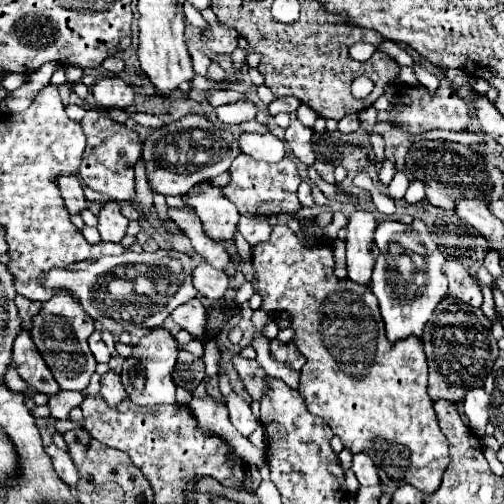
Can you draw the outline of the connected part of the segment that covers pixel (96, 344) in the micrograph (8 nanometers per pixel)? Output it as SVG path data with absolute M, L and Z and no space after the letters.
M95 331L95 333L89 337L89 347L91 347L91 351L93 351L93 355L95 355L95 359L97 359L99 363L109 363L111 353L109 353L107 345L101 341L99 331Z

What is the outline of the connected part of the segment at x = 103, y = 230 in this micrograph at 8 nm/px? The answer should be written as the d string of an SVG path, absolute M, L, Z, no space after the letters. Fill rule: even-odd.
M105 203L97 215L97 231L101 233L101 241L119 243L127 233L127 223L129 221L119 211L119 203Z

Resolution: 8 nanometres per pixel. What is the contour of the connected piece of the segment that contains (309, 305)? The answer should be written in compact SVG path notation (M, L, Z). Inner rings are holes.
M277 225L269 241L251 249L253 267L257 271L255 291L263 297L261 309L267 313L291 313L291 327L295 329L295 345L307 357L301 369L299 391L313 415L323 417L333 433L345 443L351 453L367 453L379 469L381 483L407 483L423 493L435 493L441 485L443 471L449 465L449 445L443 437L433 401L427 395L427 361L423 343L415 337L397 341L393 347L385 337L385 327L379 315L379 305L369 287L357 285L349 279L337 281L333 275L331 247L305 249L297 235L287 225ZM385 471L405 471L391 477Z

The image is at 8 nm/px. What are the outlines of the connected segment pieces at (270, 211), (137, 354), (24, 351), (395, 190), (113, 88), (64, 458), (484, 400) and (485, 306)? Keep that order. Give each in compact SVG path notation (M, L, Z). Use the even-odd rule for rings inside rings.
M241 153L231 169L229 183L225 185L225 197L233 201L241 215L245 217L271 217L271 215L297 215L301 211L301 203L297 199L297 187L301 183L301 175L295 163L285 157L279 163L263 163L253 157Z
M167 329L149 331L137 341L133 353L125 359L121 371L121 381L125 385L125 391L135 405L171 405L175 401L177 387L171 379L171 373L177 361L177 351L179 351L177 341Z
M21 331L13 345L13 361L19 377L31 385L35 391L53 395L59 391L57 381L53 379L49 367L45 365L41 353L37 353L37 347L33 345L33 339L29 337L29 331Z
M397 171L395 177L393 177L393 181L391 181L391 185L387 187L387 193L389 194L389 197L394 199L403 199L407 187L409 187L409 179L407 179L407 175L405 175L403 171Z
M103 77L91 89L93 89L93 97L97 99L97 105L101 107L127 109L135 99L133 87L127 85L121 77Z
M49 445L49 447L45 449L45 453L51 457L53 469L55 469L55 473L59 475L59 479L61 479L63 483L67 483L71 489L77 487L77 483L79 483L79 471L75 469L75 463L73 463L71 455L69 455L67 451L57 449L55 445Z
M471 389L465 397L463 409L465 409L465 415L469 419L471 431L475 435L483 437L485 425L489 419L489 395L485 393L485 389Z
M479 281L478 283L481 287L483 295L483 303L481 305L481 310L484 313L484 315L489 319L489 321L493 323L495 322L496 317L495 317L495 303L493 299L492 290L487 286L482 285Z

